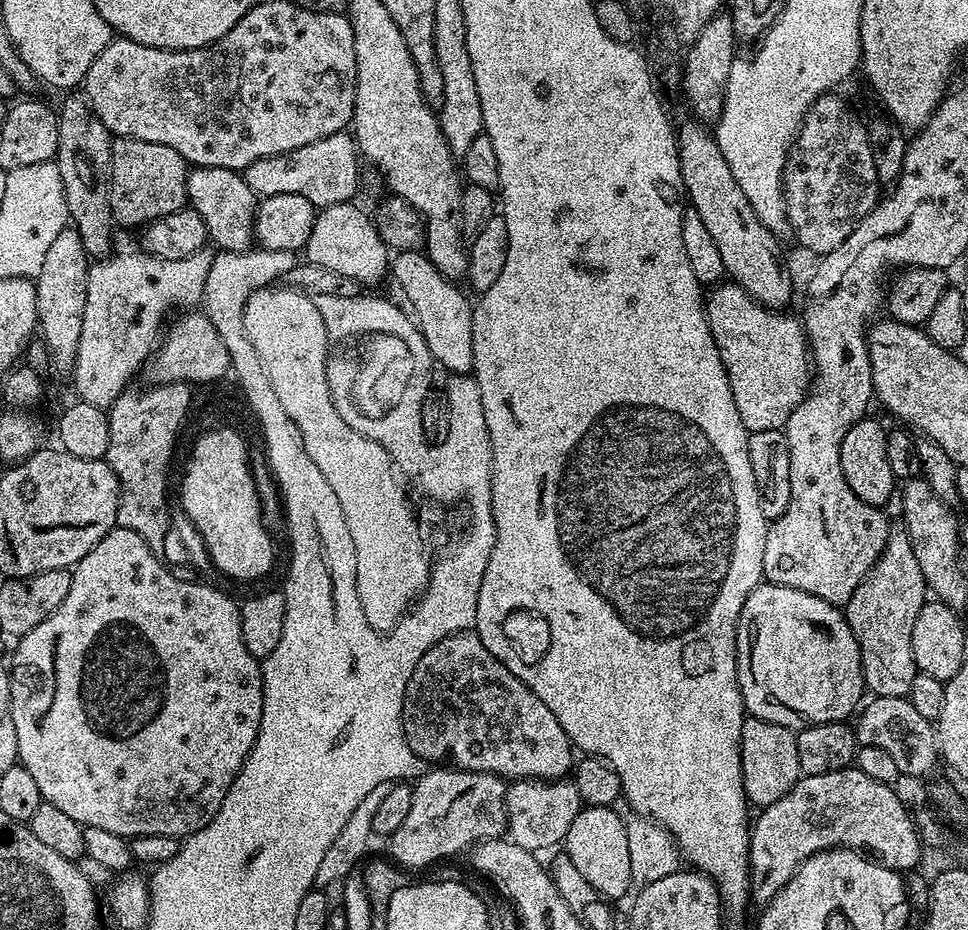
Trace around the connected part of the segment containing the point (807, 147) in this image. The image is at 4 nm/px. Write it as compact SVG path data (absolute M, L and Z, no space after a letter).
M836 94L819 96L810 106L784 163L787 227L806 251L815 254L842 246L882 196L865 121L848 109L842 97L832 95Z

